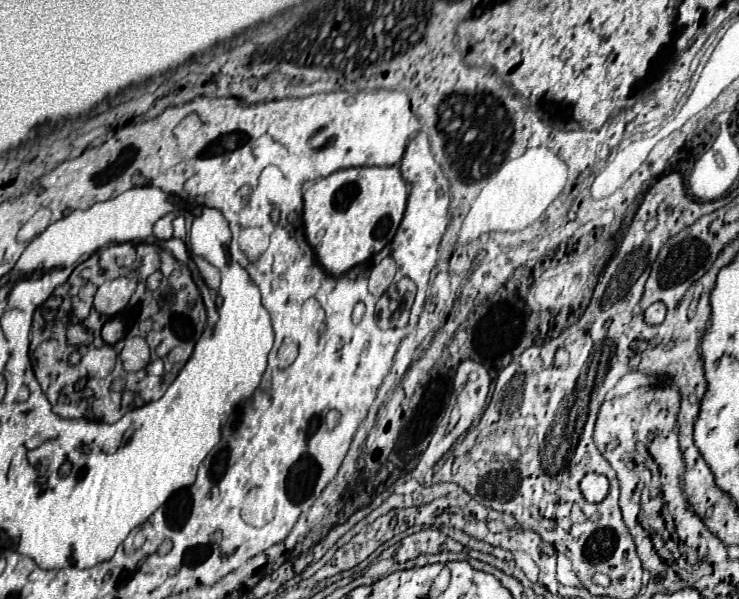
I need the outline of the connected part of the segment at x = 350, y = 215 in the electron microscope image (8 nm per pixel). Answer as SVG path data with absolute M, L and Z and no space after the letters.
M348 167L316 179L304 193L306 239L319 265L330 275L342 275L380 253L394 237L406 209L406 183L400 167Z

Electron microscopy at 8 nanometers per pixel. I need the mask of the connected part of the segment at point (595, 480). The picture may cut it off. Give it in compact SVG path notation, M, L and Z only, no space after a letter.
M588 473L580 483L582 495L588 503L600 503L608 495L608 479L604 475Z

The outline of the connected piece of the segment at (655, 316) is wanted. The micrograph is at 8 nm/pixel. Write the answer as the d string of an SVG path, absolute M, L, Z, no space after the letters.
M660 301L652 303L652 305L644 311L644 321L646 321L648 325L660 325L660 323L664 321L664 317L666 317L666 307L664 307L664 303L660 303Z

